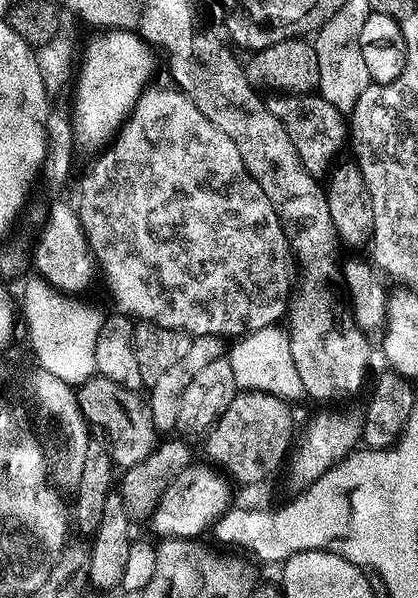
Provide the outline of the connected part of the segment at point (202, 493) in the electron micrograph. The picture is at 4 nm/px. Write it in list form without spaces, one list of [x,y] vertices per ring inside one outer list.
[[[198,464],[187,466],[185,472],[181,472],[181,476],[177,476],[177,480],[169,484],[169,488],[165,488],[165,496],[161,496],[157,508],[149,519],[152,532],[159,534],[160,539],[198,539],[200,537],[198,534],[203,534],[206,530],[208,533],[222,514],[227,513],[232,505],[232,483],[218,469],[207,466],[198,466]]]

